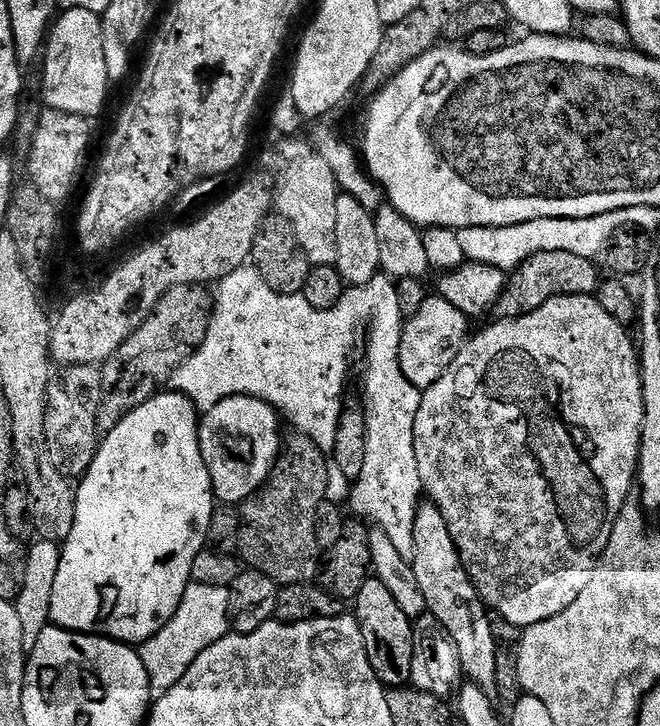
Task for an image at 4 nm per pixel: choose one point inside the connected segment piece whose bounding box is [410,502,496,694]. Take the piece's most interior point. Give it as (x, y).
(450, 594)

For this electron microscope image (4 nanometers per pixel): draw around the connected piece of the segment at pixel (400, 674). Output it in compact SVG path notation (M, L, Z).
M370 578L354 601L354 615L360 624L362 642L374 674L389 689L402 688L411 678L414 655L413 619L402 612L390 591L378 579Z

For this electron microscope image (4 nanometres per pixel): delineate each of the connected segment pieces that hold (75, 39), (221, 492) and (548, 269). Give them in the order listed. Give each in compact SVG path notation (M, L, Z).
M70 8L55 17L42 52L44 100L51 111L93 118L103 110L110 87L103 37L104 21L90 10Z
M231 396L218 402L214 410L203 413L200 421L200 449L210 470L212 494L217 501L239 506L250 499L272 473L280 456L281 417L271 404L253 396Z
M543 252L534 254L507 277L504 293L496 303L494 312L505 320L517 320L520 316L538 310L555 296L590 296L602 283L602 272L592 260L569 252Z

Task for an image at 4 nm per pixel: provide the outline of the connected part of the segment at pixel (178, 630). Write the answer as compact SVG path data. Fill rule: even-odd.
M189 583L174 618L170 618L170 622L166 622L166 626L162 626L158 634L144 641L138 648L146 666L146 674L150 678L153 697L164 696L174 686L178 686L198 654L214 646L214 642L218 642L223 636L229 635L228 604L230 608L229 589Z

